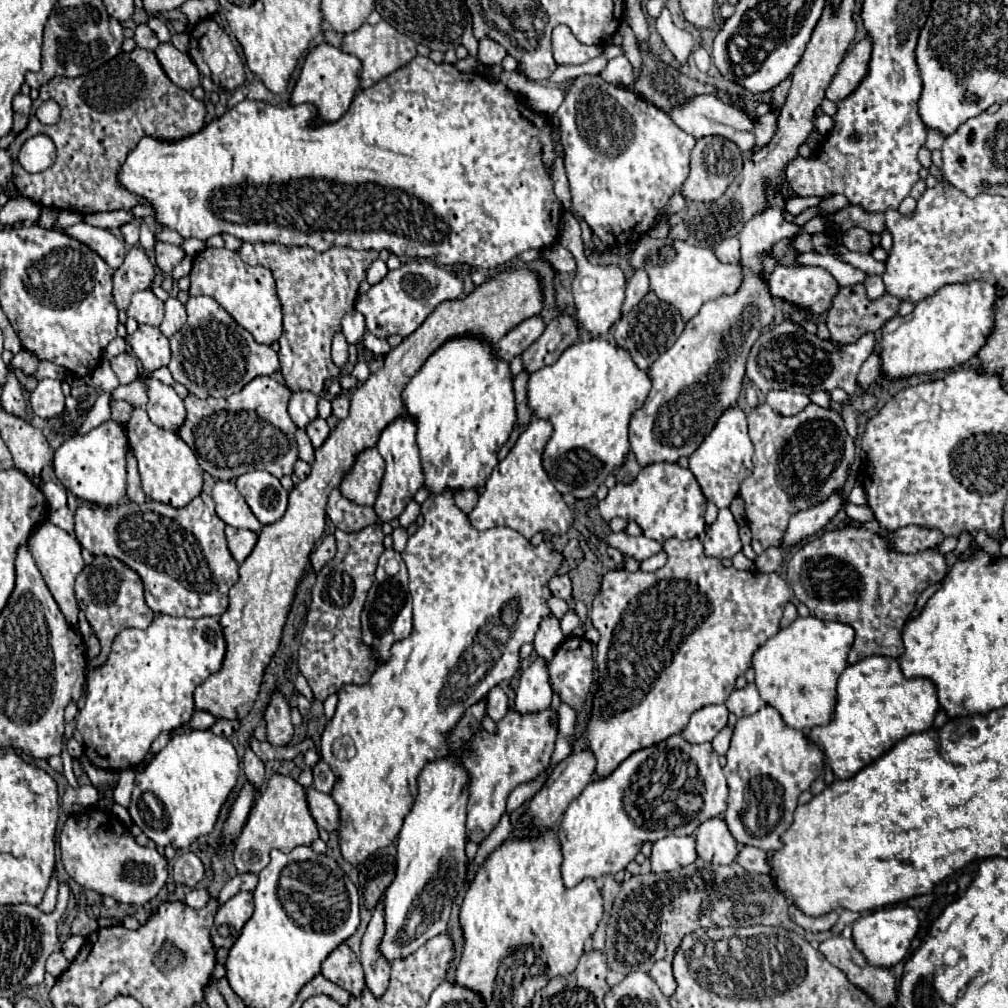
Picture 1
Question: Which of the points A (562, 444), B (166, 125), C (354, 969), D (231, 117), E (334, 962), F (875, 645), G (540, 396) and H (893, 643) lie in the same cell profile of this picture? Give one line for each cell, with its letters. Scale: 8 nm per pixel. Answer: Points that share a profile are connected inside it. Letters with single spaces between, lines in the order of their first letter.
A G
B
C E
D
F H

